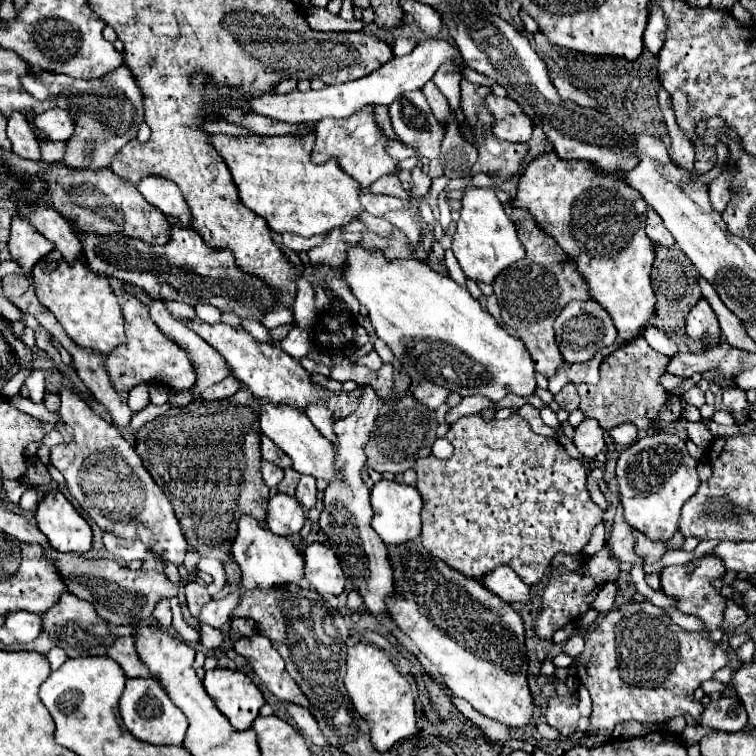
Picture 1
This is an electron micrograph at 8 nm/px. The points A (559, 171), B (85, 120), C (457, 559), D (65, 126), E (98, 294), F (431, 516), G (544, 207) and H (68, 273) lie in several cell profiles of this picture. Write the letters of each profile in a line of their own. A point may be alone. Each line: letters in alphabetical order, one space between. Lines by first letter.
A G
B
C F
D
E H

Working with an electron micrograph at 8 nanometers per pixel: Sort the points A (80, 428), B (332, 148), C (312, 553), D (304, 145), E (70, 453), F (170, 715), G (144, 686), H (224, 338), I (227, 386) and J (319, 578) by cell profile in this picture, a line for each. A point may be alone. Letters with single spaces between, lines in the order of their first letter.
A E
B
C J
D
F G
H
I

